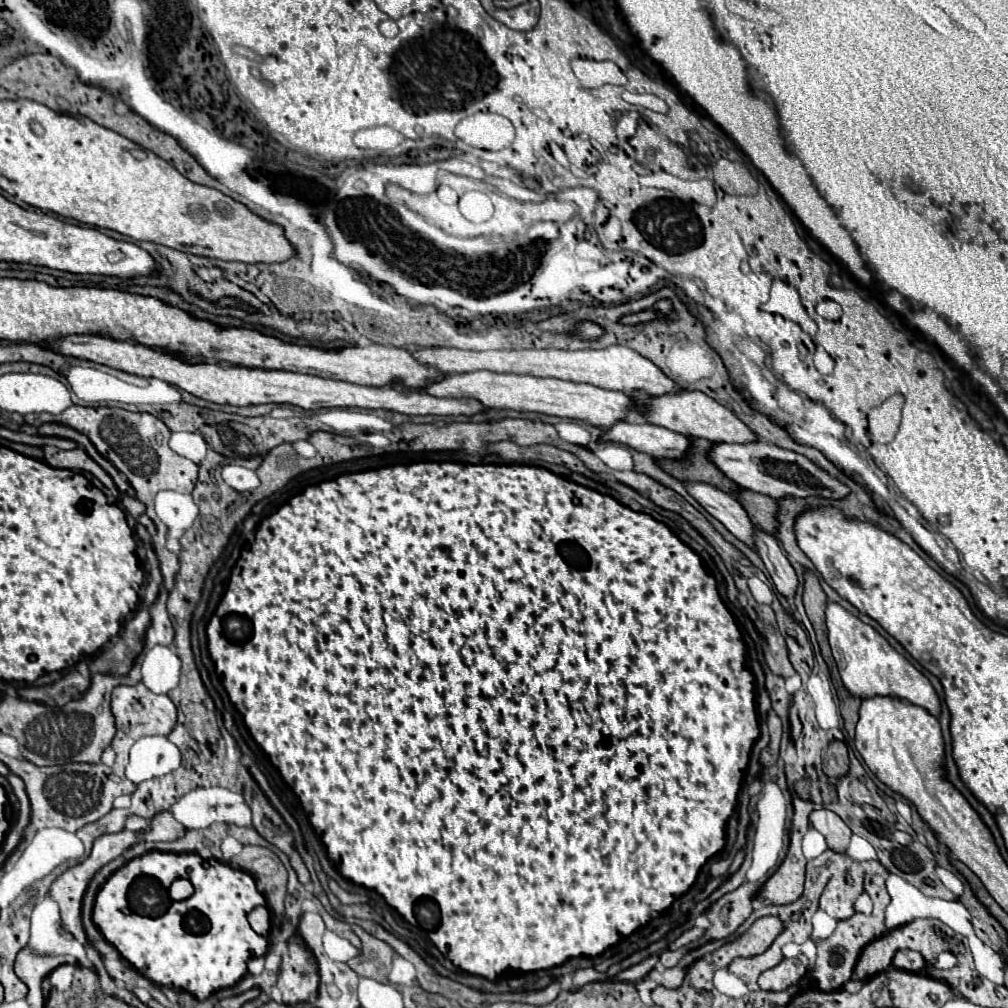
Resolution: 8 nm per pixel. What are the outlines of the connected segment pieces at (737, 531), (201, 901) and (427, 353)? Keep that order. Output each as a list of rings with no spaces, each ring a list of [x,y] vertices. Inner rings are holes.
[[[685,483],[685,489],[711,517],[721,521],[729,533],[753,547],[753,539],[749,539],[749,535],[753,535],[753,523],[735,497],[709,483]]]
[[[149,851],[149,853],[145,853],[145,855],[137,857],[137,859],[131,859],[129,863],[125,863],[121,869],[117,869],[117,871],[107,879],[107,883],[101,887],[101,891],[97,893],[97,899],[95,899],[93,923],[99,927],[99,931],[103,933],[103,937],[121,953],[121,957],[123,957],[125,961],[129,961],[131,967],[135,967],[143,977],[151,979],[151,981],[157,983],[159,987],[171,985],[173,989],[187,991],[187,993],[191,993],[193,997],[197,997],[199,1001],[203,1001],[203,999],[207,999],[211,993],[219,991],[219,989],[233,987],[233,985],[247,973],[247,961],[253,959],[253,957],[265,955],[267,945],[269,945],[267,939],[261,937],[261,935],[257,935],[257,933],[249,927],[249,921],[247,921],[247,913],[249,913],[253,907],[257,907],[257,905],[265,905],[265,897],[257,891],[257,883],[255,883],[255,879],[253,879],[249,873],[239,871],[239,869],[233,869],[233,867],[229,867],[229,865],[223,865],[223,863],[219,863],[217,859],[209,859],[209,863],[207,863],[207,861],[205,861],[203,857],[199,857],[197,853],[161,853],[161,851]],[[179,877],[189,879],[191,885],[193,885],[193,889],[195,889],[195,893],[193,893],[189,899],[177,903],[177,901],[171,901],[171,899],[169,899],[167,891],[169,891],[169,885],[171,885],[175,879],[179,879]]]
[[[611,345],[605,349],[581,349],[581,351],[563,351],[563,349],[521,349],[521,351],[463,351],[463,349],[443,349],[443,347],[427,347],[421,351],[413,351],[417,359],[425,359],[425,363],[437,363],[441,371],[449,373],[467,373],[467,371],[493,371],[493,373],[523,373],[533,377],[555,377],[575,383],[593,383],[597,387],[613,389],[613,391],[633,391],[633,387],[645,387],[645,391],[653,391],[653,395],[661,395],[661,391],[673,391],[677,387],[669,377],[661,375],[649,359],[637,355],[637,351]]]

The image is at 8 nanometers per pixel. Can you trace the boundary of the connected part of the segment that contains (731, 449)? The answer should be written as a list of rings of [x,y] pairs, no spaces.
[[[759,439],[751,443],[713,443],[707,457],[721,473],[725,473],[739,487],[769,495],[773,499],[779,499],[783,495],[793,497],[821,495],[827,499],[839,499],[849,493],[849,489],[843,483],[833,479],[829,473],[821,471],[807,457],[793,451],[785,451],[783,447],[775,447],[773,443],[765,443]]]

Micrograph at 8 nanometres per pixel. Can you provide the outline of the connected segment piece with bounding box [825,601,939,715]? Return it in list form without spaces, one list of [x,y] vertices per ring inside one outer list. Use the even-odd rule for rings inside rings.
[[[827,601],[825,623],[833,659],[839,667],[841,681],[849,693],[857,697],[901,695],[903,699],[909,699],[911,703],[917,703],[927,711],[933,711],[933,715],[939,715],[939,697],[929,679],[921,671],[917,671],[903,655],[899,655],[881,633],[877,633],[871,625],[863,623],[861,619],[857,619],[855,615],[851,615],[839,603],[833,601]]]

